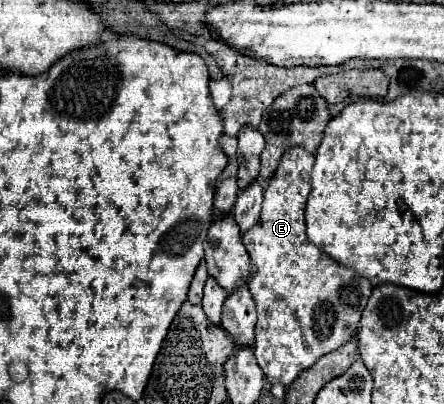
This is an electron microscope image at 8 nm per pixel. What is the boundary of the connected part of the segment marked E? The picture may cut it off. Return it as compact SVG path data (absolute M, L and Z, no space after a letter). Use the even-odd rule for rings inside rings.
M304 147L288 149L264 189L258 223L242 235L242 243L256 269L248 285L258 309L254 355L266 379L284 387L322 355L336 351L358 333L362 311L372 293L366 277L336 263L306 237L304 207L310 193L312 165L314 153Z

